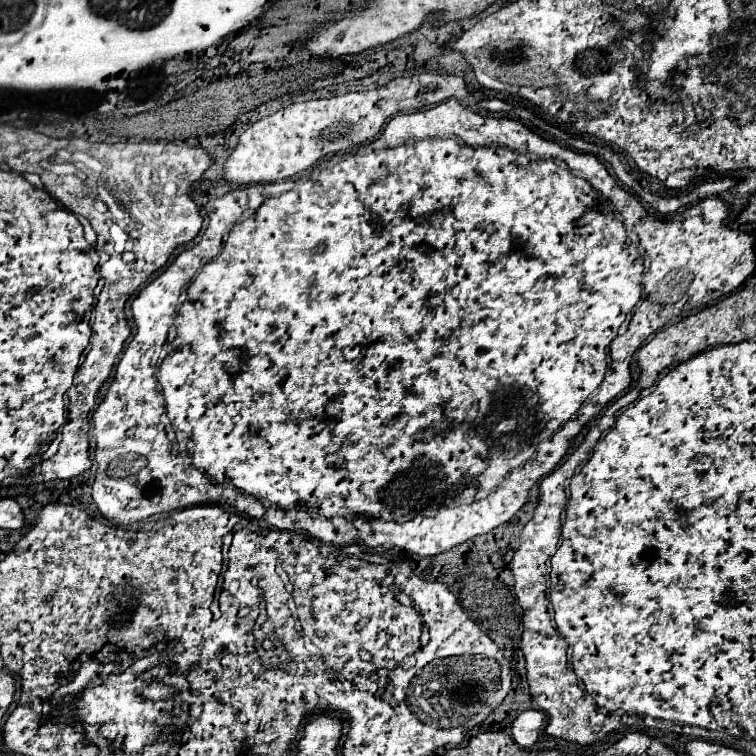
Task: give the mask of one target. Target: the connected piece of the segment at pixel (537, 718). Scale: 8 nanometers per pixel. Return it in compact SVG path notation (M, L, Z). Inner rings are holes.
M524 711L512 723L512 737L522 749L530 749L538 741L540 731L544 727L546 727L544 711Z

